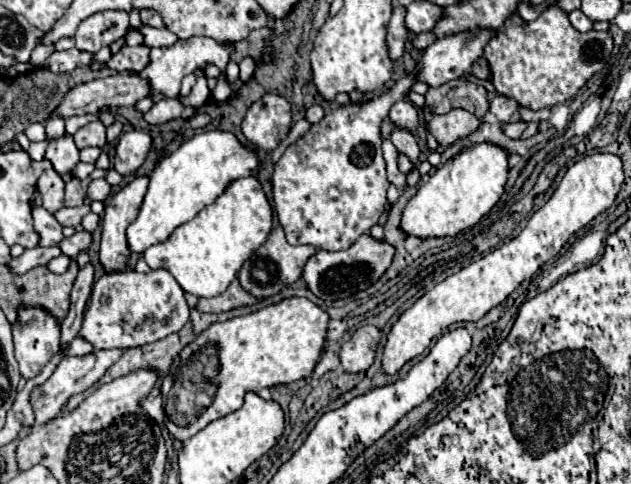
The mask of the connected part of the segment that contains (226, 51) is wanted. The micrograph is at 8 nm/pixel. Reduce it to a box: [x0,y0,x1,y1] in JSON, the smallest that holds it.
[140,36,234,98]

